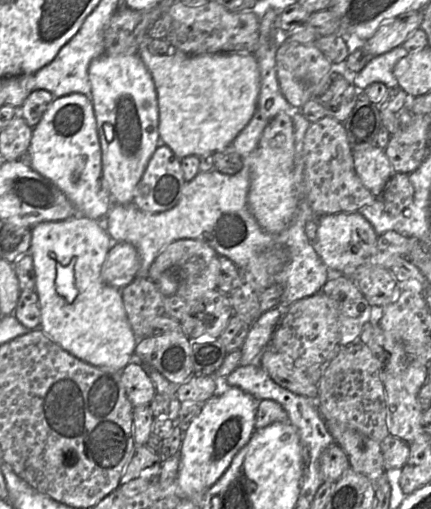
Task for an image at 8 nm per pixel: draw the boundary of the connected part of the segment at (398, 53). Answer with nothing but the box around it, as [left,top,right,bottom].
[354,45,408,90]

